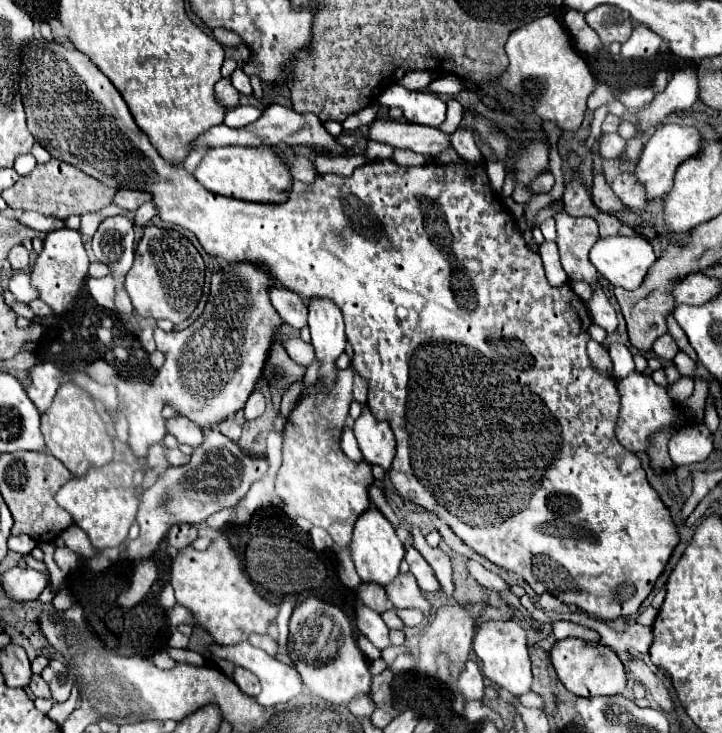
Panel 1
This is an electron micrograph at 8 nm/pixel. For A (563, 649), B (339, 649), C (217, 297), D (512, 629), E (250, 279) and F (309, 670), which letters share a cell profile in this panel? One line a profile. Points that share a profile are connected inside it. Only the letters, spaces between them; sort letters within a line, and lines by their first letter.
A
B F
C E
D

